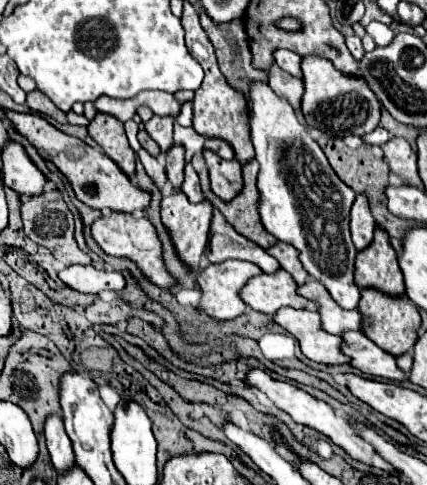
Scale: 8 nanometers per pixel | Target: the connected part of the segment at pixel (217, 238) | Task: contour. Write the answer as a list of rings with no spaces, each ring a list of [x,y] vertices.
[[[213,206],[213,220],[209,232],[209,254],[205,254],[205,258],[211,264],[219,264],[229,258],[235,258],[235,260],[253,262],[263,272],[279,270],[279,262],[273,256],[269,256],[261,246],[235,232],[235,228],[227,224],[223,214],[215,206]]]

